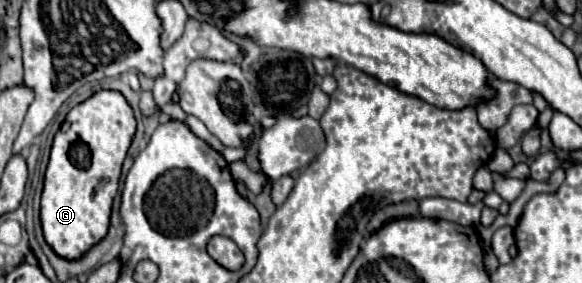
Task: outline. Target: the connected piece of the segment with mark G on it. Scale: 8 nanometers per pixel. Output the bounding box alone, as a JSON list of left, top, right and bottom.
[41,90,133,260]

